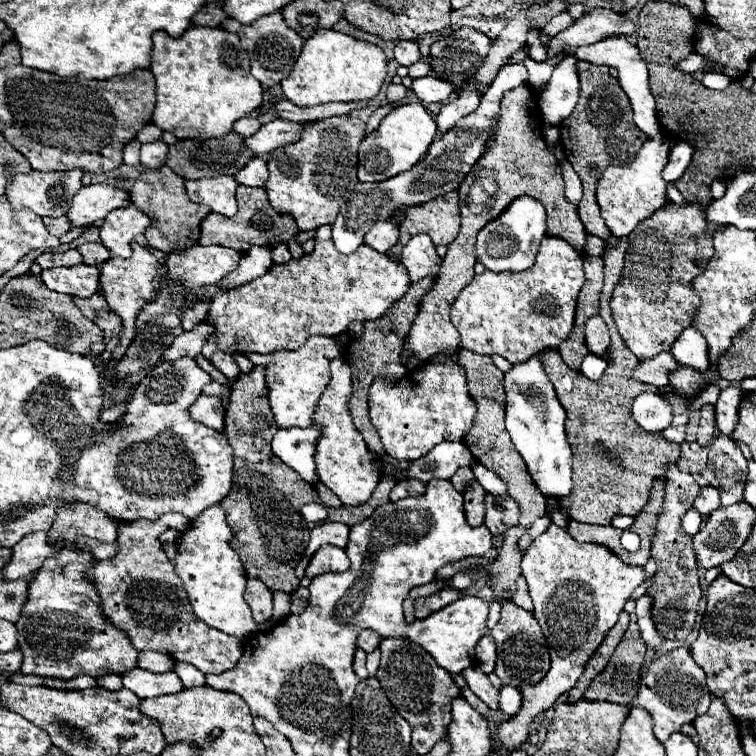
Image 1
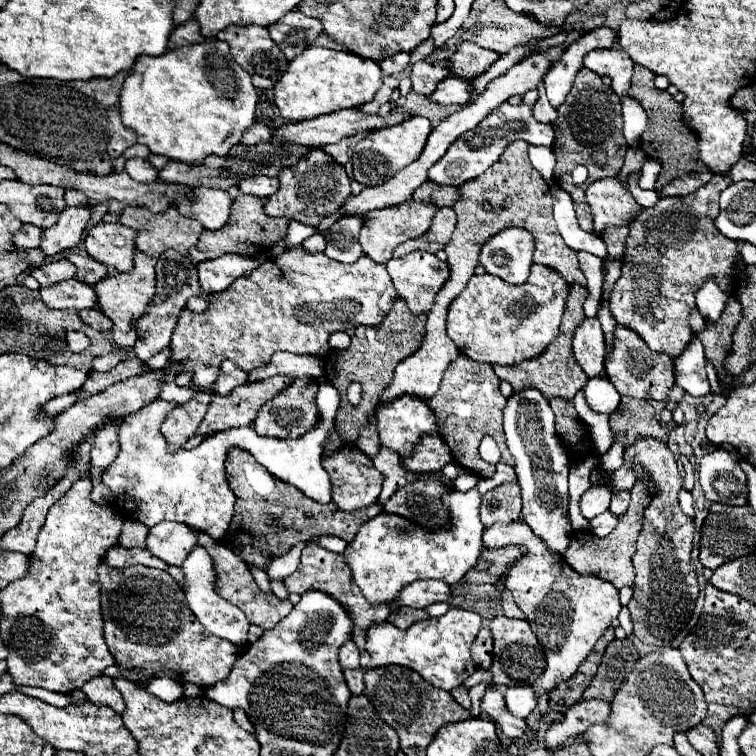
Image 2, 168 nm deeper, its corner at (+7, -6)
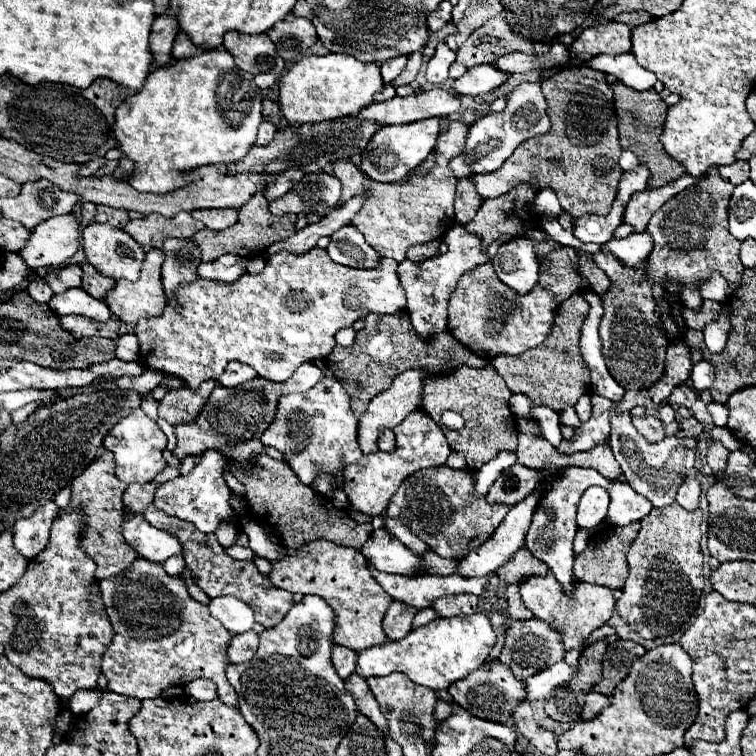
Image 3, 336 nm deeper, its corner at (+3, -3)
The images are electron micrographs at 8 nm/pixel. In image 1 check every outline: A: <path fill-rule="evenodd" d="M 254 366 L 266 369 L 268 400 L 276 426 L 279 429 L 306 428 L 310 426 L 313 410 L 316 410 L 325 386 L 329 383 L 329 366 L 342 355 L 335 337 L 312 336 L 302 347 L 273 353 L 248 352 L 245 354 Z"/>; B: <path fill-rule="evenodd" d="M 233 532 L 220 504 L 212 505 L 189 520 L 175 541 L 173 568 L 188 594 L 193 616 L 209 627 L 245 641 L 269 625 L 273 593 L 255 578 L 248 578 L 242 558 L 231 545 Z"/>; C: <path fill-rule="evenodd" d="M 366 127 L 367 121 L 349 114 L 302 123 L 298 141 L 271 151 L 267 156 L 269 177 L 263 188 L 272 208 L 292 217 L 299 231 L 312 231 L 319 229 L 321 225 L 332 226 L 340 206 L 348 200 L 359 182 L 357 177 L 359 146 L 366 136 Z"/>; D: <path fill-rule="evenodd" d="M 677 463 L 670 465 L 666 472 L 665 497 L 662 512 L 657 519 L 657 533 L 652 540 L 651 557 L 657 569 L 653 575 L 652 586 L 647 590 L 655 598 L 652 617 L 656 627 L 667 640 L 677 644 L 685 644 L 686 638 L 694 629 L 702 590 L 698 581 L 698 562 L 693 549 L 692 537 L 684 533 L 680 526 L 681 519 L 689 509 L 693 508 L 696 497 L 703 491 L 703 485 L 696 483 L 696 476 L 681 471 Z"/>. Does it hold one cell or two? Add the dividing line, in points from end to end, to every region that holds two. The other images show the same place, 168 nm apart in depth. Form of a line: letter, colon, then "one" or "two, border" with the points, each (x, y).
A: one
B: two, border (249, 578), (245, 584), (243, 597), (251, 611), (253, 620), (261, 627)
C: one
D: one

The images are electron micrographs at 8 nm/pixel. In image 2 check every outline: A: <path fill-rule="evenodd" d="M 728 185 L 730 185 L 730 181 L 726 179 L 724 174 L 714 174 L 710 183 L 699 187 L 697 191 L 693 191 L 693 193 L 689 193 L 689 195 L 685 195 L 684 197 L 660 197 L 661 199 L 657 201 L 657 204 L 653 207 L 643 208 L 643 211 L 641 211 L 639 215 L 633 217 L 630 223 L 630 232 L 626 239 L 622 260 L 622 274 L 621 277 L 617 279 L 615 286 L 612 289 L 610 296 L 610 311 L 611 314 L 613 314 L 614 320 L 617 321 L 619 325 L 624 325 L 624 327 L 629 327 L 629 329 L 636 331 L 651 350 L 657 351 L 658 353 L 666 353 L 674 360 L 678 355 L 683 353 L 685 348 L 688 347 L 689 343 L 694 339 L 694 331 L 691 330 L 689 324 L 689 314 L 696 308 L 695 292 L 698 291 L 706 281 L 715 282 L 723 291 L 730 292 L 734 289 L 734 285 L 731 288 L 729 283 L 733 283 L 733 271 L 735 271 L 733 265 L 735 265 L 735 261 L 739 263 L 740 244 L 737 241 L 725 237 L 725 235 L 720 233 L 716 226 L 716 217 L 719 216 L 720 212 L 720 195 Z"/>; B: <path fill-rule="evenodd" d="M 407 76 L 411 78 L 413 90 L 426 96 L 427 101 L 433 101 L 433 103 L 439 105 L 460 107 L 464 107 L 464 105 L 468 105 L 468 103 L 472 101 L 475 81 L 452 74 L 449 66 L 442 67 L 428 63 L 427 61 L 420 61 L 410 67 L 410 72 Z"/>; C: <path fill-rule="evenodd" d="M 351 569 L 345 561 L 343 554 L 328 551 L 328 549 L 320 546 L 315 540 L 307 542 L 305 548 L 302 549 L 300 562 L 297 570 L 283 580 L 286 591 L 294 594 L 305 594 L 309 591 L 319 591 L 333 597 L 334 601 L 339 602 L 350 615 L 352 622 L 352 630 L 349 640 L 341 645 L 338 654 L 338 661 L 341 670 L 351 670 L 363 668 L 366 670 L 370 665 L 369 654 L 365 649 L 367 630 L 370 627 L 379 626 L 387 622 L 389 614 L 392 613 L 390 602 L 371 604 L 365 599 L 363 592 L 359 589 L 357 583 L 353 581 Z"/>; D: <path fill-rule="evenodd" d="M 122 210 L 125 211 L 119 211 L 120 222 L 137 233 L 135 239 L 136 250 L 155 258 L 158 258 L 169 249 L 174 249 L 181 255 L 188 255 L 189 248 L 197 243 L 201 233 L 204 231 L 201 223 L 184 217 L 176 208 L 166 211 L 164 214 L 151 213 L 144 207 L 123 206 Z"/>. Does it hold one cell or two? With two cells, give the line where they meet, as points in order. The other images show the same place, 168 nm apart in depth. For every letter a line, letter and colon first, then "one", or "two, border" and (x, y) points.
A: one
B: two, border (452, 74), (441, 80), (427, 97)
C: two, border (350, 637), (359, 654), (360, 667)
D: one

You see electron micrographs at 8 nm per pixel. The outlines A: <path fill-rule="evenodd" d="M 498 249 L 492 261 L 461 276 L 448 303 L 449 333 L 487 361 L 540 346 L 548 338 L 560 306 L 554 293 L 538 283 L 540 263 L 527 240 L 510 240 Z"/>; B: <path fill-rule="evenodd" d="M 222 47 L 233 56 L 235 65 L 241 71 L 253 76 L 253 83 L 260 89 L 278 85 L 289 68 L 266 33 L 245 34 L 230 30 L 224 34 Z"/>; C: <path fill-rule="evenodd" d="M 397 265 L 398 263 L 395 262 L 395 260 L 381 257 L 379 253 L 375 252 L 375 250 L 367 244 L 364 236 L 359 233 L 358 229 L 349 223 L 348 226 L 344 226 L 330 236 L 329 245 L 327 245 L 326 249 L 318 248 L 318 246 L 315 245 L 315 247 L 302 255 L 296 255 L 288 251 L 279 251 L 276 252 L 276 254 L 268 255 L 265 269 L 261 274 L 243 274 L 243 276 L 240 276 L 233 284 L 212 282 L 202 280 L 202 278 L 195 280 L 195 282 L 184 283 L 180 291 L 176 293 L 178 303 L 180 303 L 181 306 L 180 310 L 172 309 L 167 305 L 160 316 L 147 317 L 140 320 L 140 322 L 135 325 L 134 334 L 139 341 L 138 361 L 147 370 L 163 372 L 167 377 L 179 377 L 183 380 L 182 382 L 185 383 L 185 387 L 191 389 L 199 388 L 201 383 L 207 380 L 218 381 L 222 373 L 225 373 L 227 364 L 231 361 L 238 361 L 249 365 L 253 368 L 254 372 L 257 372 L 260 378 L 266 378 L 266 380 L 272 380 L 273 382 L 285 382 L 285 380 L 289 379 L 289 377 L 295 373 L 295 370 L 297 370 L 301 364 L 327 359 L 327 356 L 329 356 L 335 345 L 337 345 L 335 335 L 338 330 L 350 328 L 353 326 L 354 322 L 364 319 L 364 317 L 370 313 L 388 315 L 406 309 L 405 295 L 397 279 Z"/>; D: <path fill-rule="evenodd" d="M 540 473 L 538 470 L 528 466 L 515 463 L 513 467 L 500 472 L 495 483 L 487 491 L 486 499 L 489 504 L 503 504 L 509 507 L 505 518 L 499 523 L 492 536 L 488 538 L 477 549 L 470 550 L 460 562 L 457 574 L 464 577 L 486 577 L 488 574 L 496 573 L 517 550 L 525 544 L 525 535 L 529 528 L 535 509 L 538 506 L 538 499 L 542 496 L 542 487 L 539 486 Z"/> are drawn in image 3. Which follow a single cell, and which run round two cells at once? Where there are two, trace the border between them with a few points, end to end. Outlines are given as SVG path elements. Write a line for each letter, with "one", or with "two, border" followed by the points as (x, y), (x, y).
A: two, border (492, 261), (491, 263), (496, 275), (521, 294), (526, 293), (538, 283)
B: one
C: two, border (326, 249), (325, 251), (335, 261), (350, 267), (373, 267), (381, 257)
D: two, border (538, 485), (532, 492), (510, 508)

